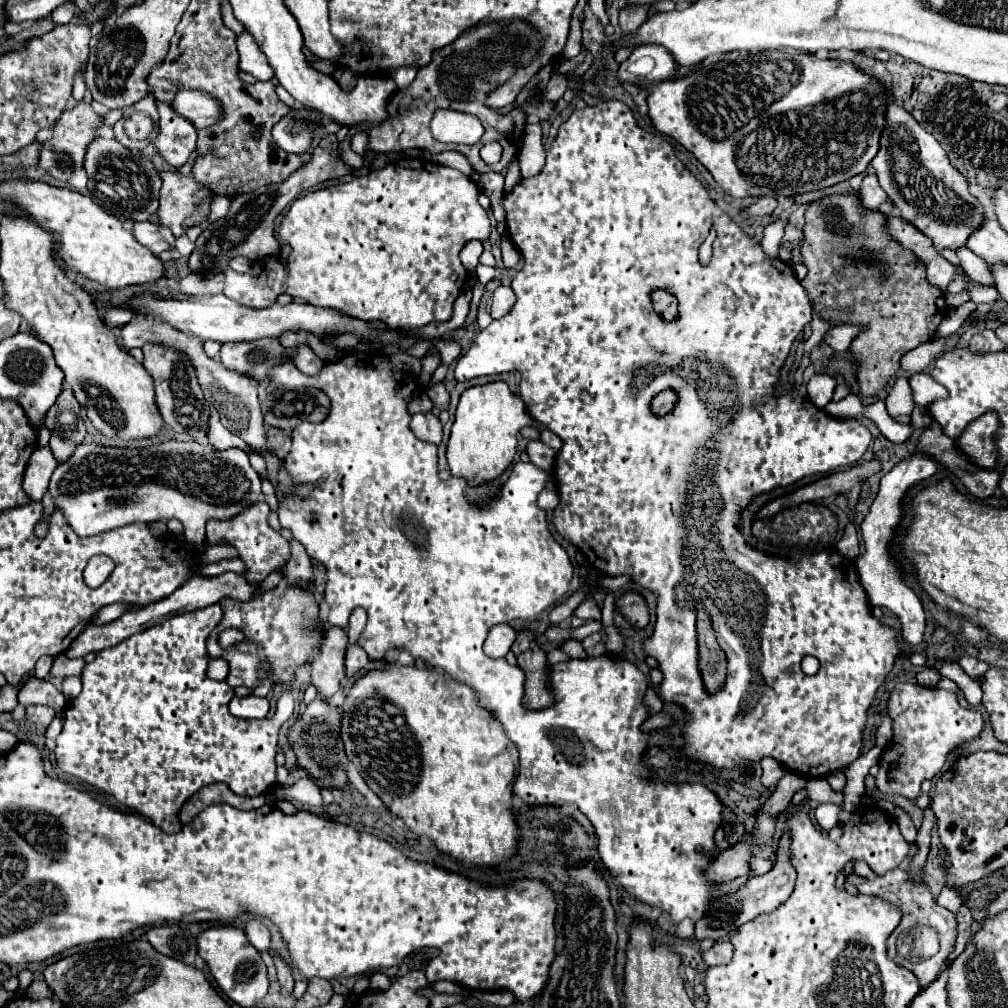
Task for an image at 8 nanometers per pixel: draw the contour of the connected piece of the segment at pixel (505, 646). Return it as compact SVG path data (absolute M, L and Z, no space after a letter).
M494 625L484 643L484 651L488 657L506 657L514 641L516 641L516 631L510 625Z

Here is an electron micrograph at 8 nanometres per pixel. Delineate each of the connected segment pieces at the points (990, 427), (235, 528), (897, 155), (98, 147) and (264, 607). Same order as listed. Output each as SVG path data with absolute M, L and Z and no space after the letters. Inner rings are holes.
M996 413L982 415L980 419L972 421L962 435L956 439L956 447L968 461L982 469L992 469L996 465L996 447L994 447L994 433L998 427Z
M258 501L252 507L246 507L246 511L242 511L240 515L232 517L232 519L226 519L226 521L210 519L206 523L206 541L210 545L216 545L220 539L226 539L230 545L234 545L236 551L238 551L238 555L240 555L240 559L248 567L248 571L244 573L244 577L250 583L264 581L264 577L268 577L270 573L278 571L290 559L290 543L278 531L274 531L268 525L268 521L266 521L268 513L270 513L268 505L264 501Z
M892 101L888 105L888 123L880 139L880 151L872 159L880 187L886 191L888 201L900 211L902 219L920 229L932 239L932 247L940 253L944 249L958 251L964 237L980 229L986 213L982 203L968 191L964 175L960 175L940 143L920 127L906 111Z
M96 137L88 149L86 149L86 155L84 155L84 169L88 173L88 189L94 191L94 183L96 183L96 173L98 173L98 163L106 157L106 155L114 155L114 157L120 157L120 159L128 159L130 157L130 151L118 143L114 137L112 139L104 139L104 137Z
M280 583L276 589L256 595L256 599L250 599L248 603L236 603L232 599L224 599L222 611L224 617L216 625L216 629L210 633L206 645L210 657L222 657L230 665L230 673L226 677L226 683L230 687L258 687L258 671L260 663L268 663L274 675L276 683L288 683L294 679L294 669L310 661L322 643L324 631L318 629L318 605L314 601L312 591L292 591L288 583ZM224 629L240 629L248 641L236 643L228 649L220 647L218 635Z

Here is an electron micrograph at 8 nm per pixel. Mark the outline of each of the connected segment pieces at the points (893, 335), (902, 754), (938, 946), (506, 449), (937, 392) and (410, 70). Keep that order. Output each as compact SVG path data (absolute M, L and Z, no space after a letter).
M856 193L830 195L808 205L802 257L802 263L808 267L802 287L806 289L814 311L834 325L866 327L866 331L852 341L850 351L858 361L862 397L874 397L880 389L886 389L886 381L900 369L902 355L934 337L936 327L948 315L944 293L926 281L926 271L914 259L912 251L890 239L886 231L886 217L878 211L864 211L864 207L860 207L860 199L856 199Z
M898 683L888 699L888 713L894 721L894 737L882 753L876 787L882 793L898 793L916 801L924 779L934 779L948 755L962 743L974 741L984 729L984 719L978 711L960 707L956 693L946 689L928 689L914 683Z
M864 861L852 863L852 873L858 877L864 877L866 881L860 883L856 889L866 895L878 895L884 901L896 903L902 909L902 921L894 929L894 933L888 937L888 957L896 959L896 963L908 967L918 979L922 987L928 987L932 979L938 977L942 965L946 963L948 955L954 949L956 941L956 921L954 913L940 907L930 893L926 883L914 883L908 871L904 869L892 869L884 877L878 877L872 873L872 869Z
M496 381L482 387L470 387L462 393L456 421L452 425L446 457L452 477L464 479L468 485L478 487L500 477L516 455L516 437L522 427L532 425L534 419L528 415L524 401L516 397L506 383Z
M916 373L910 379L910 387L912 387L914 405L920 407L928 407L932 401L948 397L948 391L940 383L936 383L928 373Z
M400 67L392 73L392 79L396 81L398 89L406 89L408 83L412 83L414 77L416 77L416 67Z

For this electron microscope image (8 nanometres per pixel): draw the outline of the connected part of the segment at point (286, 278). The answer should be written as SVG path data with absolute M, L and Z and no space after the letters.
M422 157L400 159L338 187L310 191L292 203L278 229L274 229L276 241L290 245L290 255L286 259L278 259L278 255L256 259L246 273L224 271L224 295L244 307L264 309L280 293L288 293L352 319L388 322L391 328L412 329L432 321L448 321L468 277L458 253L468 241L490 235L490 221L478 205L478 193L468 175Z

